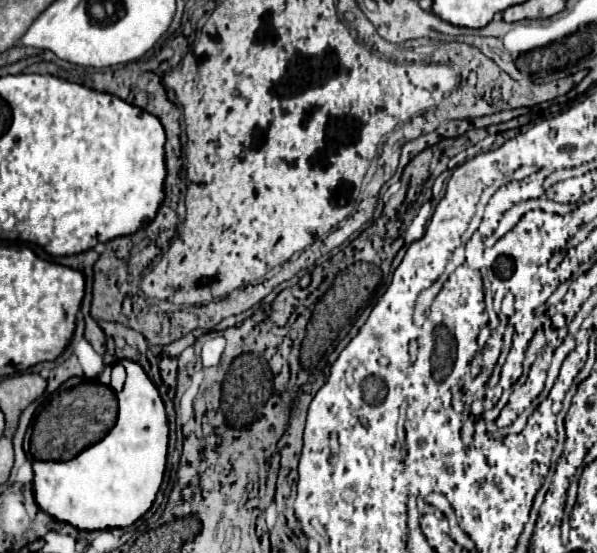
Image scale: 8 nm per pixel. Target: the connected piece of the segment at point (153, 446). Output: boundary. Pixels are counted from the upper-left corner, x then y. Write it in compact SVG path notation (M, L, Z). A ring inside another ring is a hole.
M121 360L121 364L127 370L127 380L123 384L123 390L117 392L119 414L115 426L107 432L107 436L95 442L93 446L85 448L81 454L77 454L71 460L63 460L63 462L33 460L33 472L35 472L33 496L37 506L43 508L43 512L47 512L49 516L73 524L79 530L105 530L105 528L131 526L137 518L141 518L151 508L155 494L163 482L167 434L169 434L163 400L155 384L149 380L149 376L143 372L143 368L137 362Z

